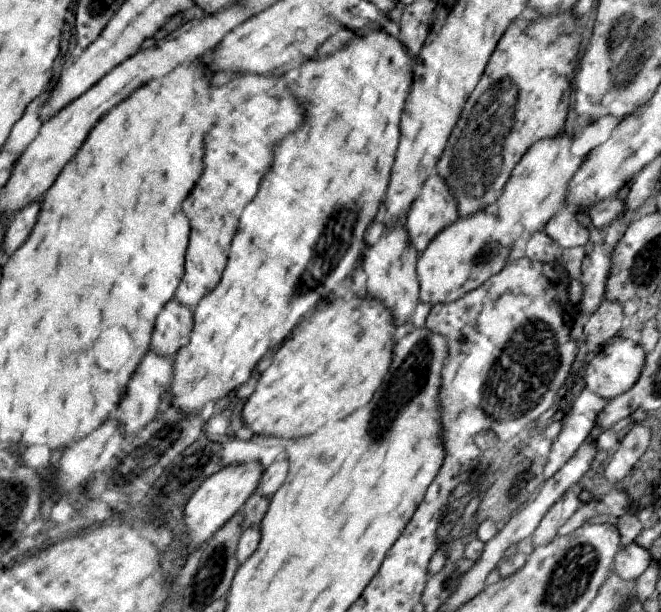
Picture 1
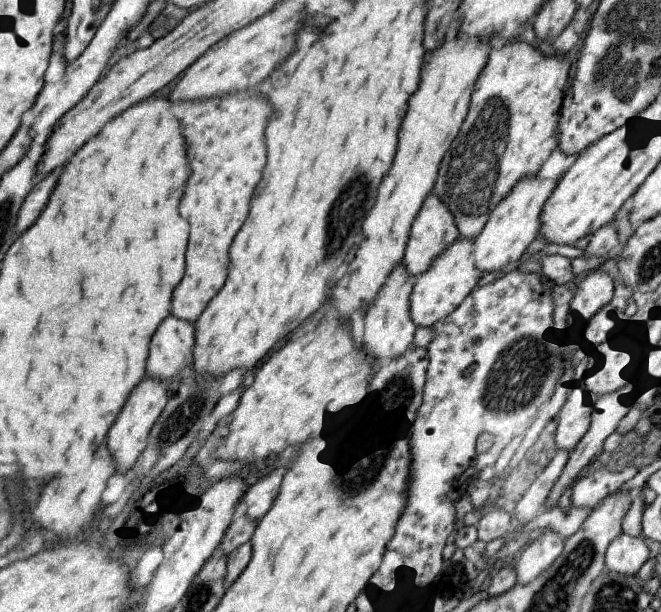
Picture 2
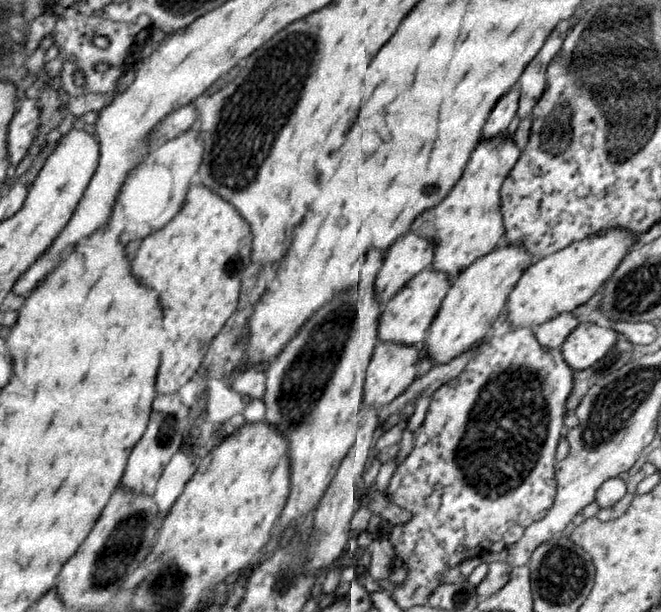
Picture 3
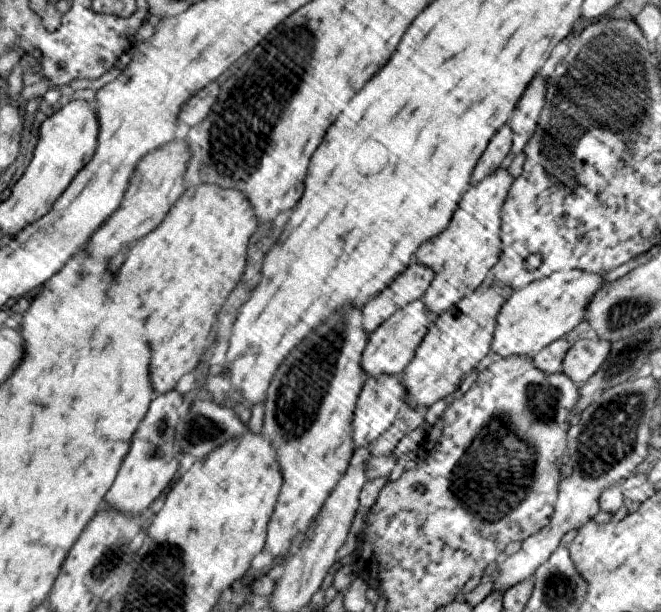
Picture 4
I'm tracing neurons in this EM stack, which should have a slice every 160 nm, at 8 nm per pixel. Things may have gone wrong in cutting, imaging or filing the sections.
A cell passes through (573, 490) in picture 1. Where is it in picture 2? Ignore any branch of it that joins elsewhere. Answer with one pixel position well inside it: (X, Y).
(542, 552)

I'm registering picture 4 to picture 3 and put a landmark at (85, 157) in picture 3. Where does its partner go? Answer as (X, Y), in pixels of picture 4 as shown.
(86, 143)

